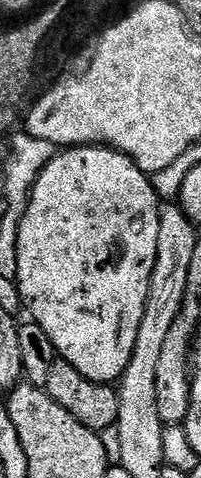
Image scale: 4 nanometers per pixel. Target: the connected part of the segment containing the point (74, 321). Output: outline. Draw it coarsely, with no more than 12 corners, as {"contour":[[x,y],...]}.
{"contour":[[113,147],[62,149],[18,226],[29,318],[117,384],[160,200]]}

